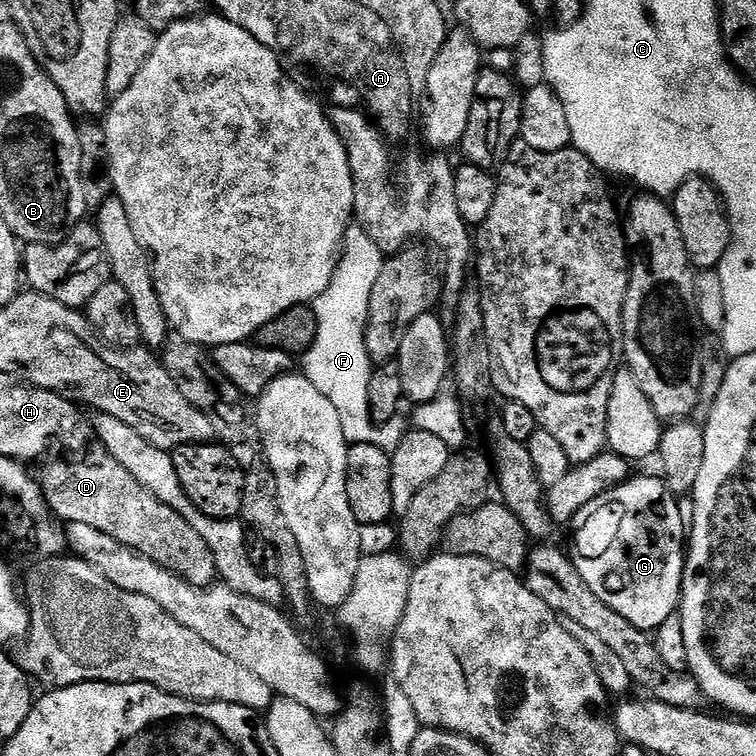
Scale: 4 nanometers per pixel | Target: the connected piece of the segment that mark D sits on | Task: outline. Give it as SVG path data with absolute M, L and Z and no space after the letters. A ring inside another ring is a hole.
M93 443L83 458L73 460L76 460L73 464L48 464L38 473L44 498L57 521L64 520L65 525L83 522L94 526L94 530L110 534L114 542L122 542L122 546L150 558L150 562L178 574L194 586L206 588L217 579L214 554L210 554L210 546L202 542L198 530L130 478L126 468L118 466L103 444Z

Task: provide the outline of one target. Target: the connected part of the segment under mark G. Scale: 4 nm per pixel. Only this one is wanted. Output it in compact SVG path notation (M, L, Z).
M633 475L616 488L610 488L600 497L584 506L575 516L580 529L572 540L570 555L578 574L586 586L610 606L618 610L626 622L645 630L655 630L671 616L677 615L680 606L680 587L684 581L686 555L686 516L680 513L677 497L673 496L659 475Z

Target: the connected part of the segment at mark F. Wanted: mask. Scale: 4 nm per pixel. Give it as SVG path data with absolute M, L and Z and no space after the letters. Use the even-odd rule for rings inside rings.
M355 222L349 223L334 278L330 278L330 286L326 286L326 290L314 301L316 340L312 343L312 349L302 357L302 372L310 382L314 382L314 386L318 386L318 390L322 390L322 394L326 394L326 398L330 398L330 402L334 402L334 410L338 410L342 418L342 430L349 445L373 444L391 454L402 442L406 420L400 414L381 424L372 419L368 387L374 365L364 341L370 294L374 291L374 282L378 282L378 274L382 274L385 259L385 254L380 252L363 229Z

